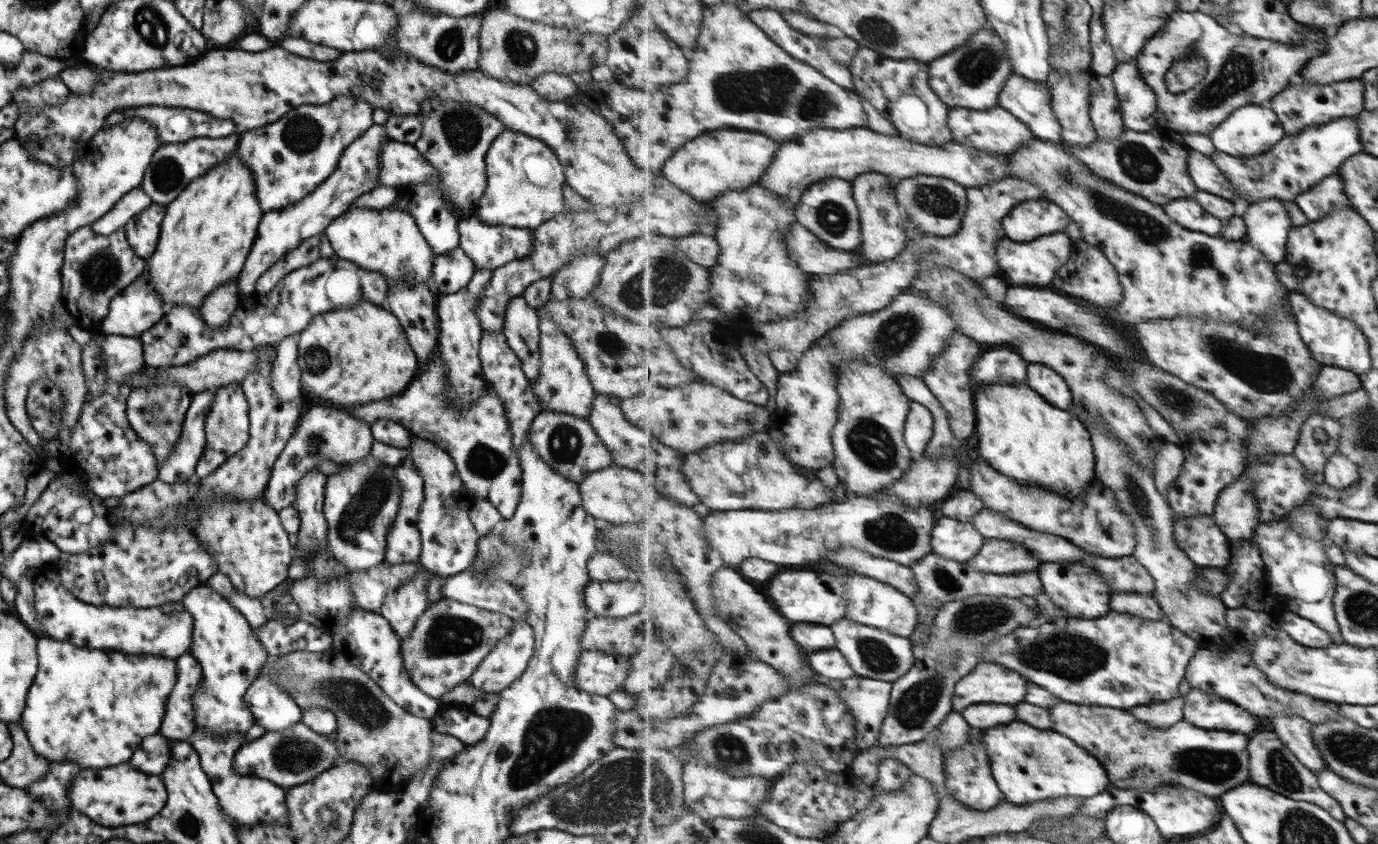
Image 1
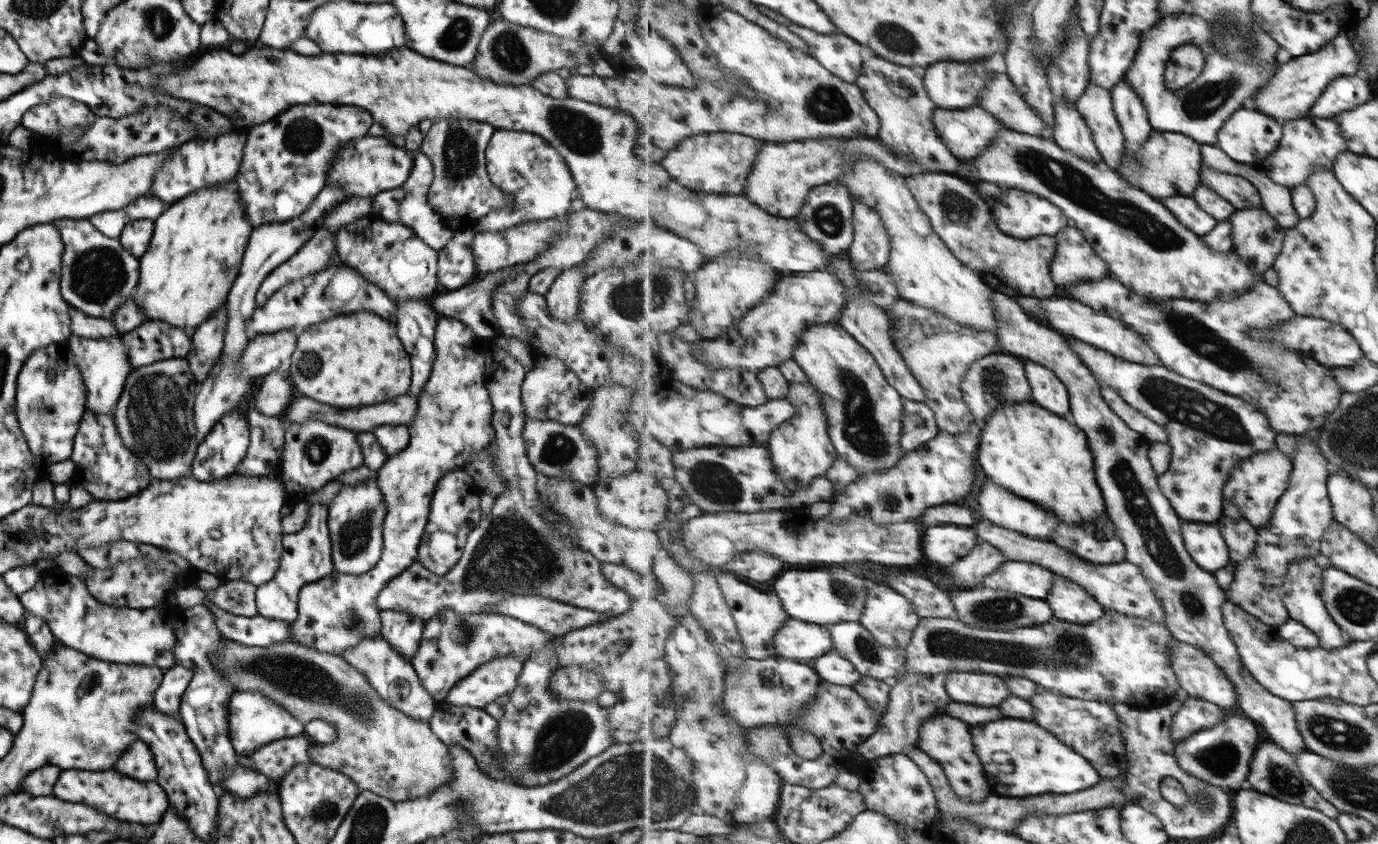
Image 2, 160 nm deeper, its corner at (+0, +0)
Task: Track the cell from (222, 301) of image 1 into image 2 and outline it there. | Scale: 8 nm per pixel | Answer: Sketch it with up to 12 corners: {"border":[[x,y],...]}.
{"border":[[222,304],[191,335],[185,359],[200,384],[220,357]]}

